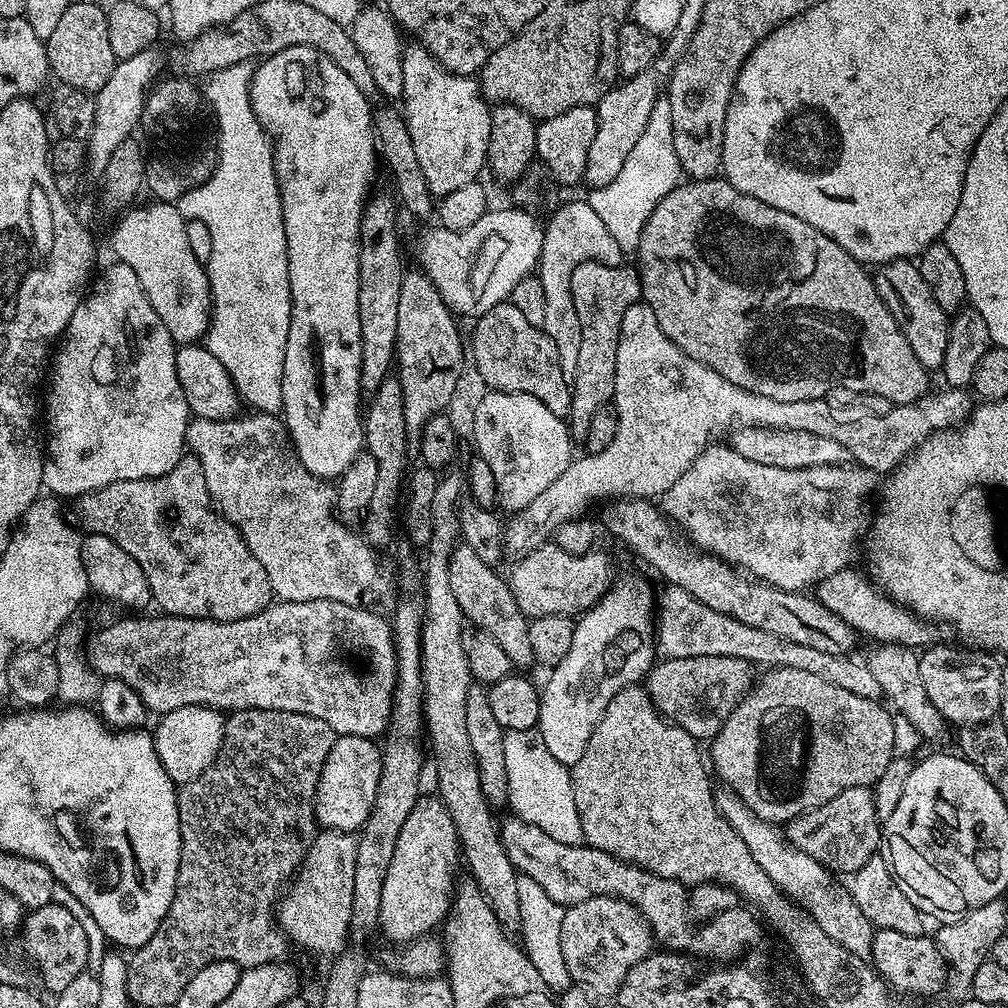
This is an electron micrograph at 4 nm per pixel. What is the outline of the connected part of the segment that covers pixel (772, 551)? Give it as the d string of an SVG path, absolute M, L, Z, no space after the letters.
M716 442L705 448L703 454L682 474L682 478L678 478L678 482L674 482L674 486L670 486L670 490L664 492L662 511L699 551L717 556L719 560L725 560L727 564L731 564L733 568L759 583L769 584L787 592L799 592L811 589L820 581L830 578L830 574L838 574L838 570L847 568L853 563L852 559L855 558L856 551L859 548L861 551L862 541L870 524L869 513L864 513L864 503L867 502L868 495L871 492L873 495L877 488L878 473L869 468L862 468L855 462L838 466L810 466L798 470L786 470L780 466L758 466L758 462L750 462L750 458L742 458L742 454L738 454L732 447L724 445L723 448L720 442Z

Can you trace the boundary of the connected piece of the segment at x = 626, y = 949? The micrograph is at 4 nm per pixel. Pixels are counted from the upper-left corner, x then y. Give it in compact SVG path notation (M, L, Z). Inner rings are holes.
M595 896L586 898L577 904L565 907L562 918L562 962L566 962L566 970L570 970L570 978L577 985L583 986L597 997L615 998L624 984L626 974L638 962L642 962L653 951L652 930L644 921L644 916L630 902L619 900L613 896Z

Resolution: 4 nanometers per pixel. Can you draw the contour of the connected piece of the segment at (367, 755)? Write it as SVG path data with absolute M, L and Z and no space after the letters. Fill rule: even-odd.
M337 736L326 762L322 766L320 781L316 787L316 823L321 829L334 832L355 833L363 828L374 806L374 794L378 794L378 778L382 770L381 749L376 748L366 736Z

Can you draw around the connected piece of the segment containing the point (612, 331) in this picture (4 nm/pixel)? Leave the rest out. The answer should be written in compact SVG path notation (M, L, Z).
M587 260L574 266L574 274L570 274L570 294L582 329L582 343L578 350L578 370L574 370L574 378L570 381L572 401L566 423L571 439L582 442L590 431L594 410L602 410L602 406L612 404L622 314L626 314L630 306L641 303L640 274L635 267L615 268Z

